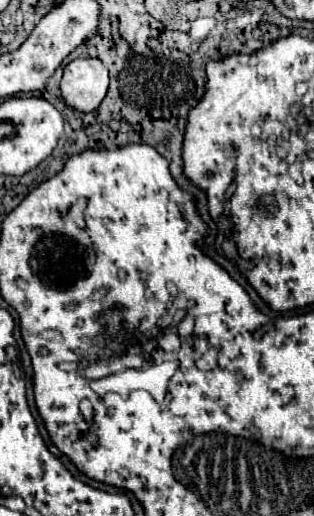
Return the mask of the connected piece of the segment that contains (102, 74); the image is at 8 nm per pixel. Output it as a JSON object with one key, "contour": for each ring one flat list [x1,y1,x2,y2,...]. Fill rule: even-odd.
{"contour":[[75,59,63,69,61,95,65,103,81,113,95,111,107,95,109,75,99,59]]}

